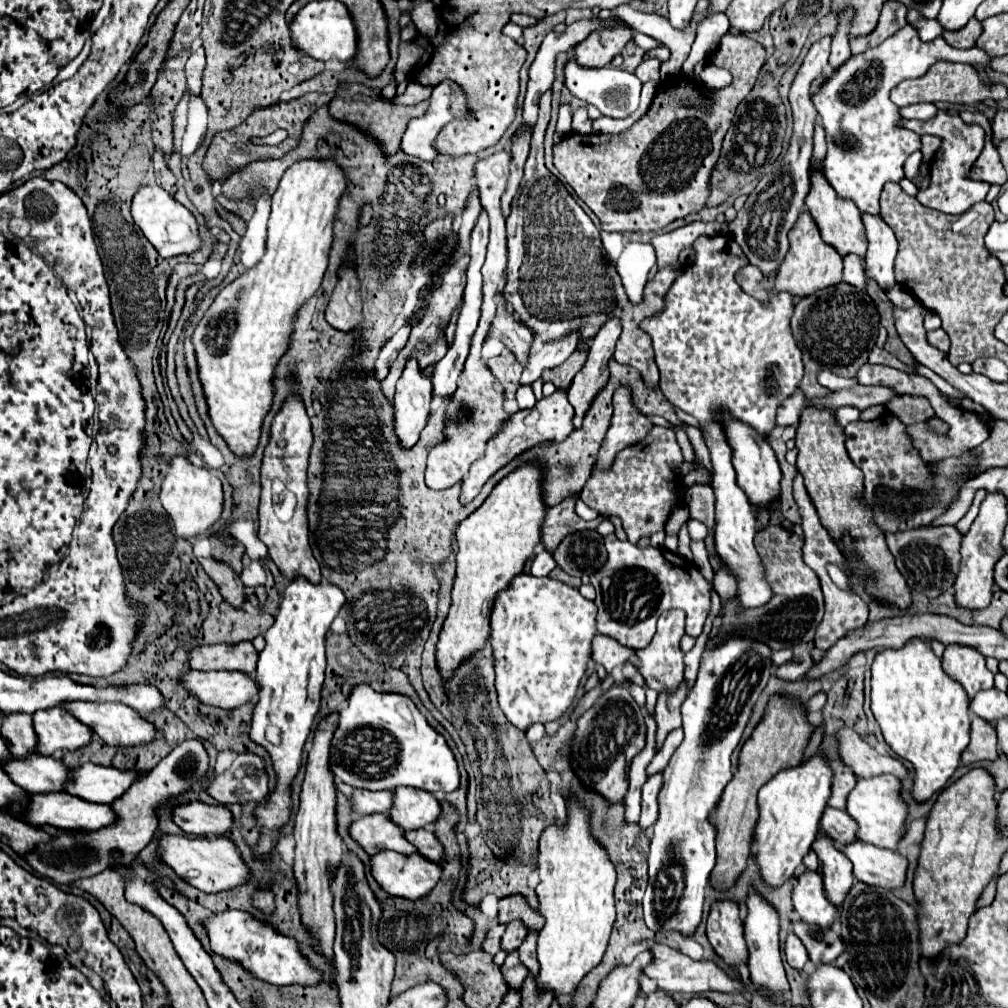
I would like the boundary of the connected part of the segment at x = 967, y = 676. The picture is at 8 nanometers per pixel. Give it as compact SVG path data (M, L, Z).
M948 644L942 656L944 670L964 684L964 690L972 698L982 688L994 686L994 674L986 668L984 656L964 644Z

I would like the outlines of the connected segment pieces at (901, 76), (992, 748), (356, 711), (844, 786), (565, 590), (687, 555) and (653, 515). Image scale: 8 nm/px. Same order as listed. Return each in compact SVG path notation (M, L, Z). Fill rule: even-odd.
M906 24L882 44L850 56L812 96L828 142L824 174L832 188L842 198L854 200L862 212L878 214L882 186L886 182L900 182L904 178L902 166L906 158L922 148L916 132L898 126L904 118L900 116L900 108L890 100L890 90L904 80L922 78L936 60L956 62L958 50L948 46L942 36L932 42L922 42L918 32Z
M972 716L972 738L962 754L962 760L970 764L976 760L994 760L996 756L998 756L998 744L994 726L988 720L982 720L980 716Z
M368 684L356 686L332 738L332 772L338 780L366 790L412 786L428 792L452 792L460 786L458 762L444 736L436 732L418 706L404 694L376 692Z
M834 764L834 780L832 780L832 796L828 804L832 808L846 808L846 798L850 790L856 786L858 776L852 772L850 766L846 764Z
M520 572L508 588L498 592L490 618L490 646L496 664L498 702L516 728L528 730L536 722L546 724L572 706L590 662L596 612L592 600L550 576Z
M686 522L682 525L678 534L678 551L677 554L688 561L692 561L693 555L690 549L690 537L688 534Z
M652 426L644 440L618 452L610 470L602 470L590 476L580 494L580 500L598 514L618 516L628 534L628 540L636 544L642 536L664 532L670 514L678 508L680 478L676 468L682 462L682 450L674 432L664 426Z

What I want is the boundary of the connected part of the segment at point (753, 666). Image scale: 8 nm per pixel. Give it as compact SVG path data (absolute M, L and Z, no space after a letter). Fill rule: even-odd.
M732 638L712 652L704 652L700 660L700 672L696 684L688 698L682 704L682 728L684 742L672 754L670 764L664 770L664 786L660 790L660 816L654 824L654 836L648 854L650 866L650 882L644 894L644 920L648 928L664 928L664 930L680 930L682 934L692 934L702 918L704 890L708 884L708 876L716 862L716 826L710 822L710 812L714 812L720 804L720 796L726 784L732 778L732 762L730 754L736 748L742 730L752 714L752 708L770 678L770 650L750 640ZM668 864L680 864L684 870L684 878L666 876Z

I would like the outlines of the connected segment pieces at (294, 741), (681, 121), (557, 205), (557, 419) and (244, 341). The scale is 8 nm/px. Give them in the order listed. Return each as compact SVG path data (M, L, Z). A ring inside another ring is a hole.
M296 576L288 582L276 620L264 634L266 648L260 652L258 670L256 670L256 680L260 686L260 694L258 694L260 700L254 708L252 740L270 752L272 764L278 776L278 784L270 796L270 804L264 808L256 808L258 824L262 826L262 834L264 834L260 836L254 848L258 856L264 856L272 850L272 846L276 844L272 834L276 834L290 816L290 784L300 768L302 746L312 730L314 716L320 708L324 668L326 668L324 636L330 630L330 624L336 618L344 602L346 602L346 596L340 586L332 582L312 584L304 576ZM268 726L280 728L282 742L278 746L268 742L266 738Z
M726 32L720 46L708 54L708 62L726 68L732 74L732 84L708 96L700 84L686 76L668 78L658 86L650 110L626 132L618 136L564 134L554 146L554 166L598 216L604 232L656 232L676 218L702 210L708 198L708 178L734 110L750 94L764 60L766 50L760 42ZM686 98L704 98L704 108L680 106L680 100Z
M546 90L540 98L540 114L532 130L532 148L526 160L520 192L516 194L512 212L506 220L508 282L504 296L514 306L514 314L544 342L556 340L572 330L538 328L544 320L572 320L592 312L606 314L608 318L620 316L624 330L616 344L614 358L620 364L636 368L642 374L646 386L656 390L660 376L654 362L652 340L648 340L648 334L640 330L638 324L644 316L652 316L652 312L662 308L664 292L668 292L672 280L680 274L680 264L658 270L656 278L646 284L644 302L640 306L632 306L628 302L620 276L604 256L598 228L568 194L568 190L558 182L558 178L544 166L544 132L550 122L550 102L552 90Z
M558 388L552 396L542 398L536 402L534 408L528 410L518 410L516 414L512 414L502 428L486 442L486 450L484 456L472 462L472 468L468 472L468 476L464 476L462 480L462 502L470 502L474 496L478 496L480 488L484 486L484 482L504 464L508 464L516 454L520 454L522 450L542 442L542 440L564 440L564 436L568 436L574 430L572 424L574 418L574 408L568 402L568 392Z
M302 158L294 162L282 176L278 190L272 196L272 214L268 220L268 252L248 272L230 282L208 308L206 316L194 330L194 348L200 368L200 380L210 408L210 418L218 434L228 442L238 456L252 454L264 414L272 404L272 372L278 358L286 352L292 334L294 312L318 290L332 248L332 224L338 212L340 198L348 184L344 168L334 158Z

